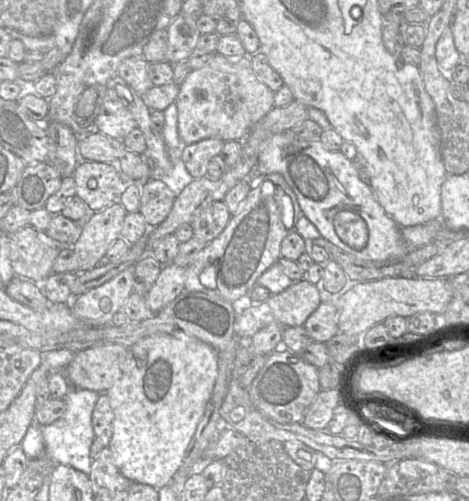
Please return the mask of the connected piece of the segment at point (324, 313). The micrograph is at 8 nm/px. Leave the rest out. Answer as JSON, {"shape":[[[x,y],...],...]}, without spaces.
{"shape":[[[321,302],[304,323],[314,342],[326,343],[338,333],[338,310],[334,302]]]}

